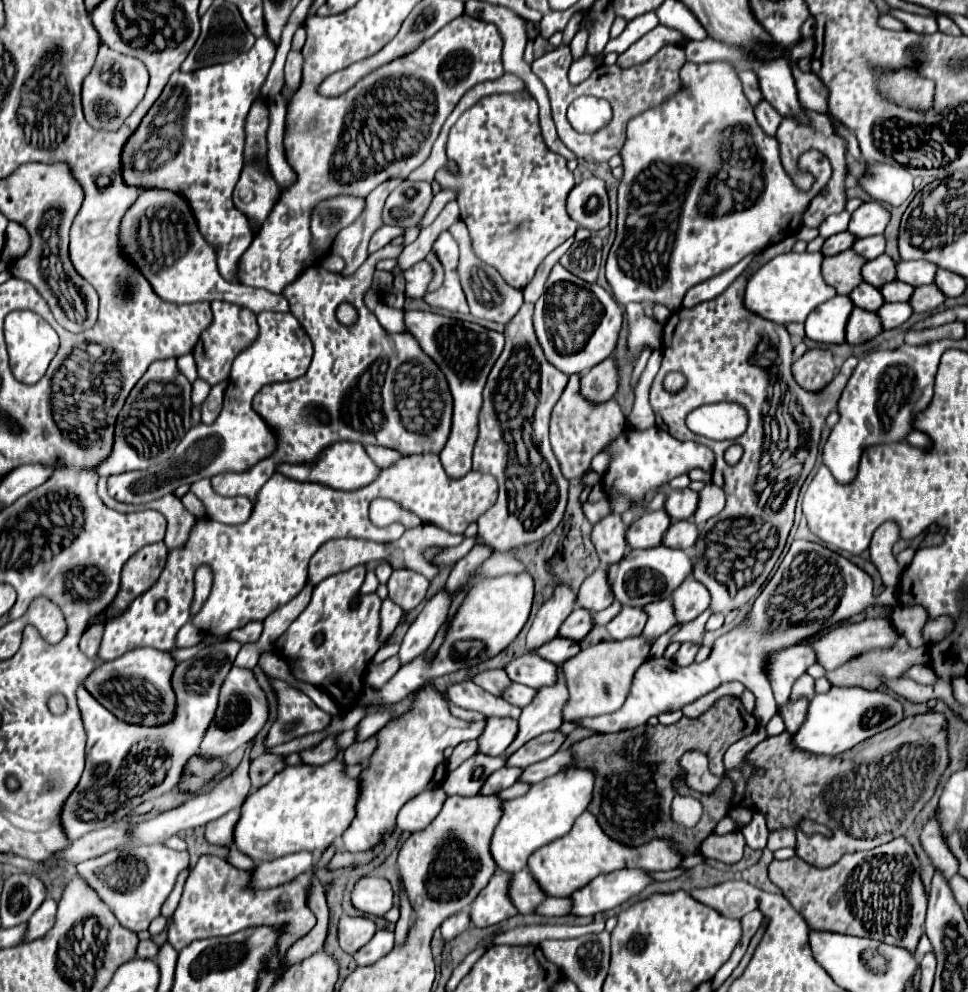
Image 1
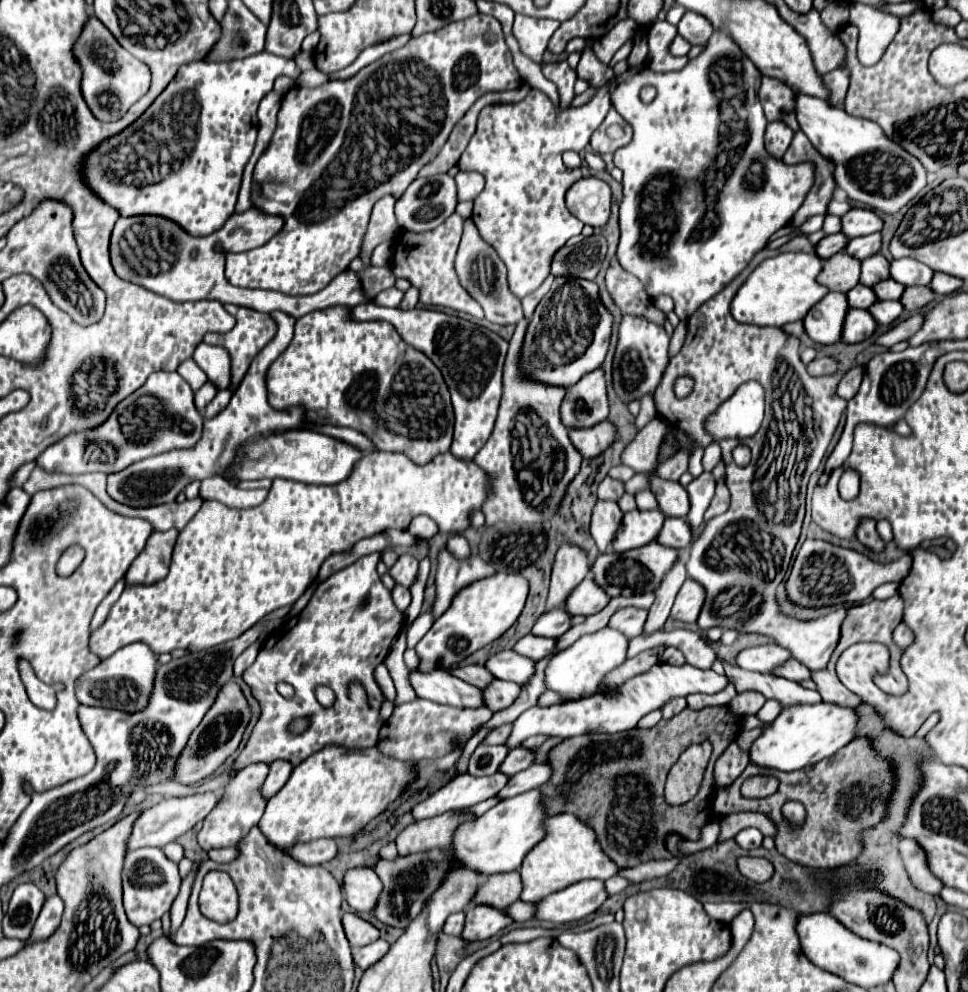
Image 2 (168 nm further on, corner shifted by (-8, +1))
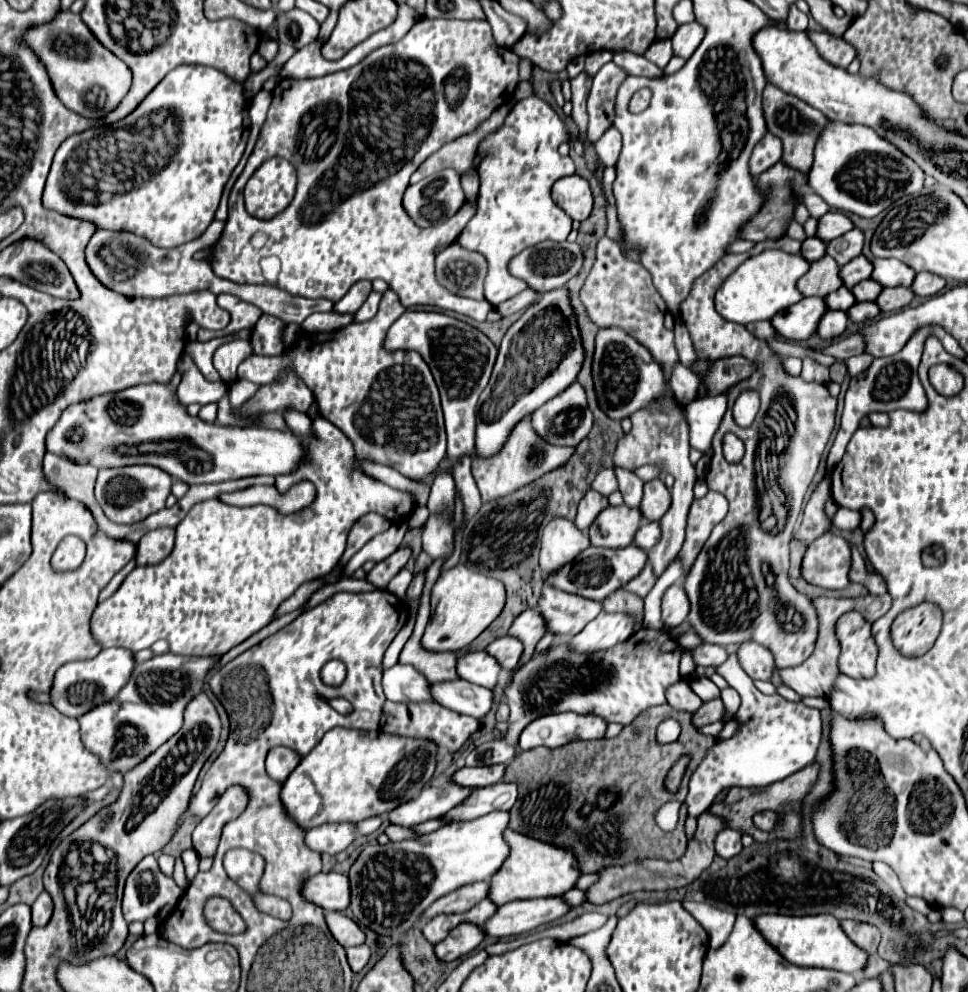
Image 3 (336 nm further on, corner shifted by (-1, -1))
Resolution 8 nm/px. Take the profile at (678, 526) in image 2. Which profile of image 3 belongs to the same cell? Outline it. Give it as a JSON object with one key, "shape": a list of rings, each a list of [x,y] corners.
{"shape":[[[647,521],[647,523],[643,523],[643,525],[639,527],[633,543],[635,543],[637,547],[641,547],[643,551],[649,551],[649,549],[659,541],[659,537],[661,537],[659,523],[649,523],[649,521]]]}

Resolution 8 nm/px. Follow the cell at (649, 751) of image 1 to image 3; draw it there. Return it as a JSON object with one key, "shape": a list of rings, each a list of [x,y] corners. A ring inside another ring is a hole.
{"shape":[[[665,703],[643,711],[643,715],[637,715],[637,719],[631,725],[625,725],[623,731],[613,739],[571,741],[559,749],[537,747],[531,751],[523,751],[507,765],[501,779],[505,783],[517,783],[519,789],[517,803],[509,811],[509,829],[543,843],[571,849],[583,873],[595,873],[601,867],[623,865],[649,857],[675,861],[687,849],[687,783],[691,771],[701,763],[713,743],[715,737],[701,735],[691,725],[691,713],[675,711]],[[669,717],[679,721],[681,735],[673,743],[659,745],[655,741],[657,725]],[[635,729],[639,729],[639,733],[635,733]],[[683,755],[689,757],[689,765],[685,769],[681,787],[677,793],[669,793],[663,781],[675,761]],[[601,791],[613,791],[617,795],[617,801],[607,811],[601,811],[595,805]],[[671,799],[683,803],[681,817],[675,831],[663,833],[655,825],[655,811]],[[585,803],[593,805],[593,811],[589,815],[581,815],[581,807]]]}

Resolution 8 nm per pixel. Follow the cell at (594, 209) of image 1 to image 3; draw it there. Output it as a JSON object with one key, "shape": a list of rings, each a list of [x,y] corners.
{"shape":[[[567,175],[555,181],[551,189],[553,201],[575,221],[583,221],[591,215],[593,197],[589,183],[579,175]]]}

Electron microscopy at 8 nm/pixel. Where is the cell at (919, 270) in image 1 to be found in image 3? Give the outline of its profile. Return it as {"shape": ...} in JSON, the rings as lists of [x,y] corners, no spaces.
{"shape":[[[873,259],[871,279],[881,283],[881,287],[911,287],[915,271],[901,263],[899,259]]]}

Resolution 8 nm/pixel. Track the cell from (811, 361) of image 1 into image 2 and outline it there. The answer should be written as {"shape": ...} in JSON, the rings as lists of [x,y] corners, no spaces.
{"shape":[[[820,355],[812,363],[808,363],[808,373],[810,375],[832,375],[838,371],[838,361],[834,357]]]}

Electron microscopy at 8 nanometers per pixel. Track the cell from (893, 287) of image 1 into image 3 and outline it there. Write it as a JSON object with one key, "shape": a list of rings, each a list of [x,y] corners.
{"shape":[[[867,279],[867,281],[857,283],[857,287],[853,287],[851,293],[855,295],[857,301],[875,301],[877,295],[881,293],[881,289],[883,289],[883,287],[881,287],[877,281]]]}

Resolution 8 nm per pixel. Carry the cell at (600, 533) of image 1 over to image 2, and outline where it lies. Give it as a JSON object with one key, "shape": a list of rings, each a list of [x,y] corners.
{"shape":[[[598,501],[592,513],[592,525],[590,533],[596,541],[600,553],[606,553],[612,549],[612,541],[616,539],[616,533],[622,525],[624,513],[620,511],[618,503],[614,501]]]}

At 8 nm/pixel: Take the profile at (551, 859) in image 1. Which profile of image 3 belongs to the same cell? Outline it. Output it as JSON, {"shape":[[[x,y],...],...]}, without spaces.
{"shape":[[[505,829],[505,843],[509,843],[509,855],[499,871],[489,881],[489,899],[495,905],[503,905],[515,899],[539,899],[539,897],[559,897],[575,887],[581,875],[577,859],[567,849],[525,837],[511,829]]]}

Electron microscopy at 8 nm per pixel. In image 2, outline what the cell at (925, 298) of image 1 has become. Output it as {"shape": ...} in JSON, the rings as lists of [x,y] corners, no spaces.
{"shape":[[[908,287],[900,299],[906,311],[920,311],[934,299],[934,291],[930,287]]]}

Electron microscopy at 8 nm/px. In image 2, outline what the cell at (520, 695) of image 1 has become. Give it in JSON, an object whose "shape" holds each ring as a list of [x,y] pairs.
{"shape":[[[492,681],[484,689],[484,703],[492,711],[500,711],[512,705],[516,697],[520,697],[520,691],[522,691],[522,685],[516,685],[512,681]]]}

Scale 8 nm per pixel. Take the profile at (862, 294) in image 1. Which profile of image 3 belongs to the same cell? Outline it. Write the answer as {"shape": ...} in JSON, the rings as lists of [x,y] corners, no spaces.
{"shape":[[[839,287],[837,291],[825,295],[823,299],[825,299],[827,309],[841,309],[841,311],[847,311],[855,303],[855,297],[847,287]]]}

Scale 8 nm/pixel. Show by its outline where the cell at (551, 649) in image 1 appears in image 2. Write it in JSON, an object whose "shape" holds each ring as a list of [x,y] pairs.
{"shape":[[[526,635],[514,645],[514,651],[524,657],[530,657],[534,661],[540,661],[544,657],[550,657],[556,651],[556,639]]]}

